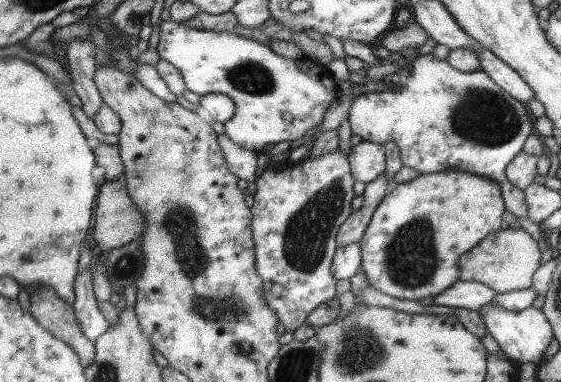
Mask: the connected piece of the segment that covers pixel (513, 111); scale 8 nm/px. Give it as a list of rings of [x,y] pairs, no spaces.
[[[431,54],[416,56],[410,65],[409,75],[402,79],[402,88],[396,92],[364,92],[356,95],[347,114],[351,134],[374,144],[394,142],[399,148],[401,163],[419,174],[432,174],[460,170],[494,180],[503,192],[506,209],[516,218],[528,218],[527,196],[507,179],[507,164],[523,150],[530,128],[530,118],[524,103],[504,92],[482,71],[460,72],[451,68],[446,60],[436,60]]]

